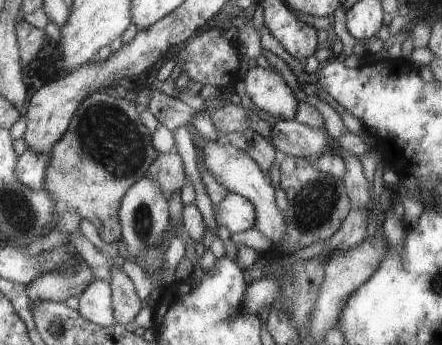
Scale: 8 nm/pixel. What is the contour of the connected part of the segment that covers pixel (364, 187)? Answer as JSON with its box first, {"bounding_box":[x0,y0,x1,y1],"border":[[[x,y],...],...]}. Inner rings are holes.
{"bounding_box":[333,143,371,212],"border":[[[337,143],[334,144],[333,153],[339,154],[346,165],[345,175],[342,177],[344,186],[347,188],[349,199],[352,202],[352,209],[365,208],[368,212],[368,203],[371,199],[369,193],[369,183],[363,174],[361,158],[351,155],[349,151],[342,148]]]}

